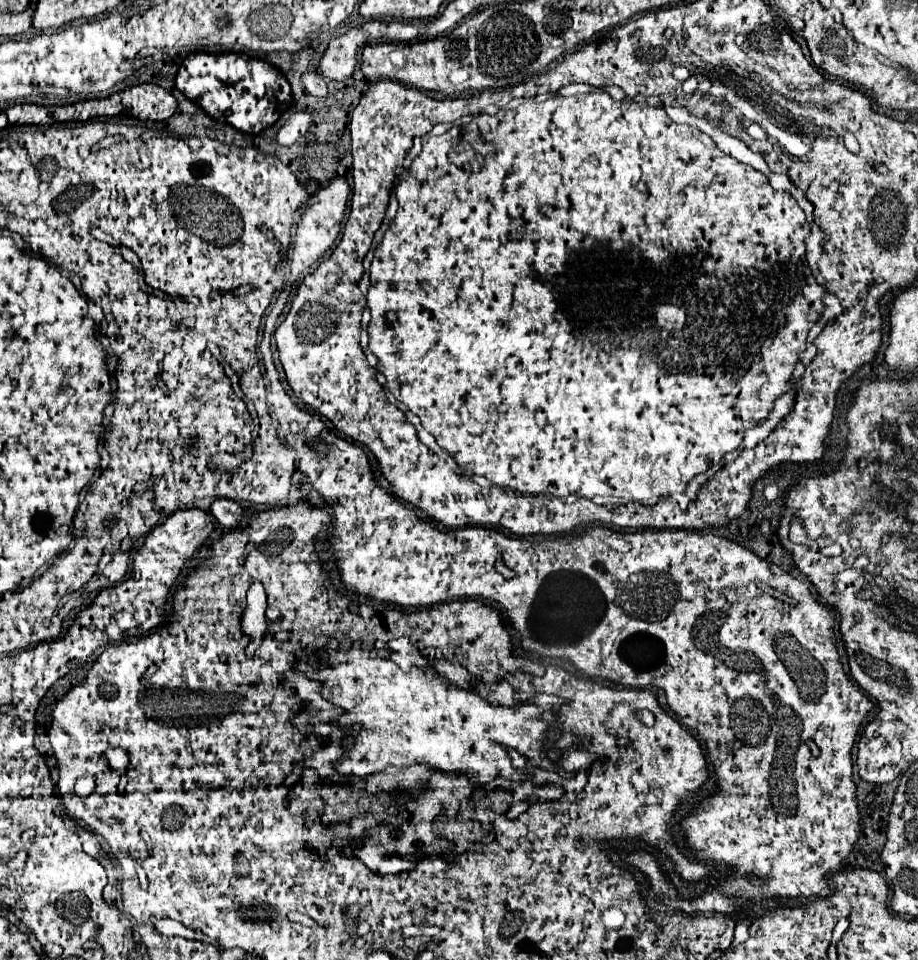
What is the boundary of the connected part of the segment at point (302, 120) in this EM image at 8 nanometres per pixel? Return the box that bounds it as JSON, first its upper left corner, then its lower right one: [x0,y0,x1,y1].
[280,111,312,145]

